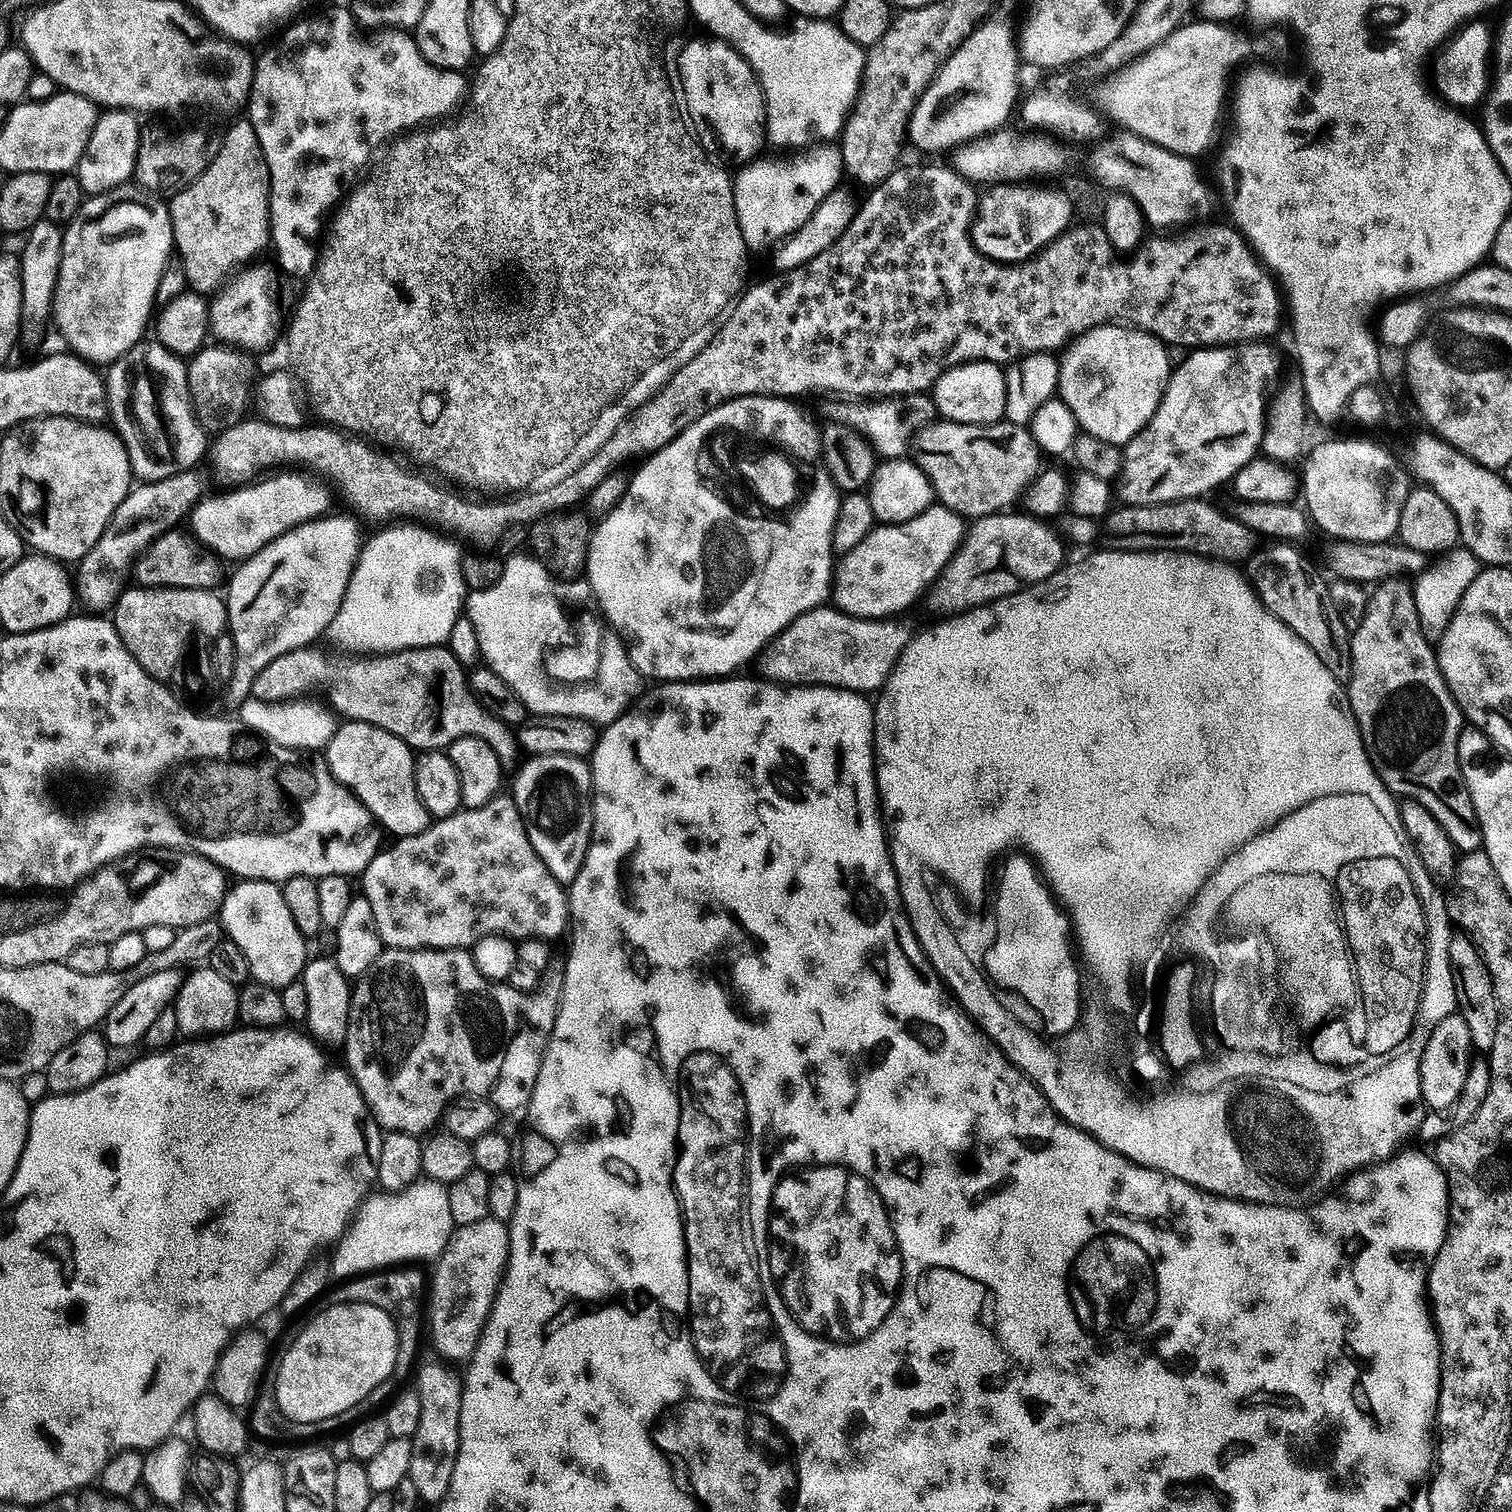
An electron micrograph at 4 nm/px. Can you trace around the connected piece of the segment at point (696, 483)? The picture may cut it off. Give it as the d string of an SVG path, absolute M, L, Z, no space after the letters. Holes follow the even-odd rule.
M740 396L737 400L728 400L714 410L702 414L702 418L698 418L698 422L694 422L688 428L683 428L665 448L651 453L643 461L645 464L633 474L632 481L629 482L628 489L624 492L624 497L605 514L601 524L597 523L593 527L586 569L588 587L603 619L619 633L627 645L628 656L641 677L648 679L649 676L652 682L696 682L701 678L731 677L737 670L743 669L740 668L743 664L750 663L752 659L755 661L764 649L799 616L821 607L829 599L834 583L832 535L838 522L842 499L841 489L837 488L828 470L822 470L820 484L816 482L818 476L814 476L812 492L808 496L804 496L800 502L790 502L790 494L786 494L786 488L782 488L782 478L786 478L786 472L788 472L786 462L780 456L772 456L778 452L778 444L772 444L772 452L766 458L750 454L748 450L742 450L742 446L740 446L742 428L756 428L756 432L760 436L776 436L776 440L780 440L780 442L800 440L800 446L822 446L822 431L820 432L819 426L796 404L799 403L795 399L783 396ZM814 490L818 490L816 494L820 494L820 490L822 490L822 508L820 508L820 514L814 514L814 518L816 518L814 528L806 530L808 518L802 516L802 510L804 510L804 504L810 502ZM782 528L788 530L790 538L820 540L818 544L824 542L824 546L788 546L790 542L774 542L774 536L780 536Z

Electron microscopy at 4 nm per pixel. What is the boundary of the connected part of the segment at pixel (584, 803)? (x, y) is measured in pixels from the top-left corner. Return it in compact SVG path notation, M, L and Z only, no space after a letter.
M532 756L515 769L510 795L524 820L530 846L542 858L558 883L571 885L584 864L592 839L592 769L587 759L564 756Z

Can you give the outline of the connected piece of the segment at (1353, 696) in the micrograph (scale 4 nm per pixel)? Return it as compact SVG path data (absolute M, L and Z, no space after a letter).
M1384 582L1377 588L1380 589L1368 596L1368 606L1364 610L1362 626L1358 626L1358 630L1351 633L1352 677L1346 681L1346 699L1348 705L1352 707L1356 725L1360 728L1360 736L1364 740L1364 749L1367 750L1368 757L1372 759L1372 765L1376 768L1377 774L1380 775L1380 781L1384 783L1393 796L1413 800L1422 806L1426 806L1426 810L1430 810L1430 814L1434 814L1438 826L1442 826L1442 830L1446 830L1446 834L1450 834L1450 842L1454 842L1457 853L1479 852L1484 842L1482 830L1478 826L1478 814L1474 814L1474 802L1470 802L1470 790L1466 786L1466 782L1462 778L1462 770L1458 766L1458 738L1460 737L1460 729L1465 727L1466 724L1464 714L1460 711L1456 699L1450 694L1450 690L1446 686L1444 675L1436 661L1436 649L1433 641L1428 640L1422 634L1422 626L1418 622L1418 610L1414 606L1411 587L1404 582Z

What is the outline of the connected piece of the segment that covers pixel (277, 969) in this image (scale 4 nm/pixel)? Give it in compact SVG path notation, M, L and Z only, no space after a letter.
M241 879L236 885L229 887L224 893L224 901L218 909L218 921L224 927L223 935L233 940L246 954L246 962L250 962L251 979L260 984L269 984L271 988L284 989L288 984L297 983L301 979L304 966L310 959L309 941L295 922L295 916L286 904L283 887L271 880Z

